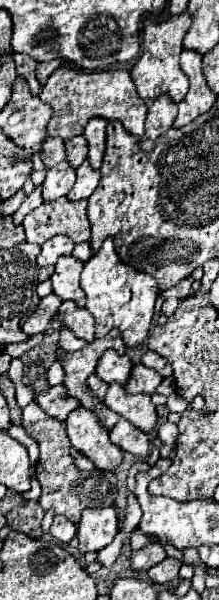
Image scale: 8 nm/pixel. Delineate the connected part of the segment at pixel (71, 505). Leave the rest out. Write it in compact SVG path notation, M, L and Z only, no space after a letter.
M32 401L28 407L22 409L22 427L32 439L36 439L40 449L40 459L36 463L34 475L42 487L38 503L44 511L54 511L56 515L64 515L72 523L78 523L80 513L86 507L106 507L116 501L116 477L112 471L80 471L76 467L74 457L70 455L70 441L66 435L64 421L48 417L48 413L44 413L36 405L36 401Z

